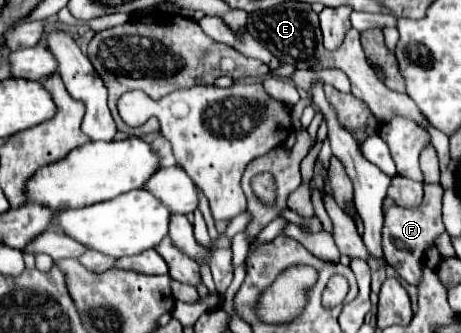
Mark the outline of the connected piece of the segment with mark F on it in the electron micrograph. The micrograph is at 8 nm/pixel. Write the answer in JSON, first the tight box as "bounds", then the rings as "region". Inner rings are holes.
{"bounds":[382,185,444,285],"region":[[[424,185],[424,199],[418,207],[390,207],[384,215],[384,231],[382,231],[382,247],[384,247],[384,259],[386,263],[396,271],[396,275],[410,283],[420,285],[422,281],[422,265],[424,265],[424,253],[430,245],[436,243],[436,239],[444,233],[442,223],[442,187],[440,185]]]}

